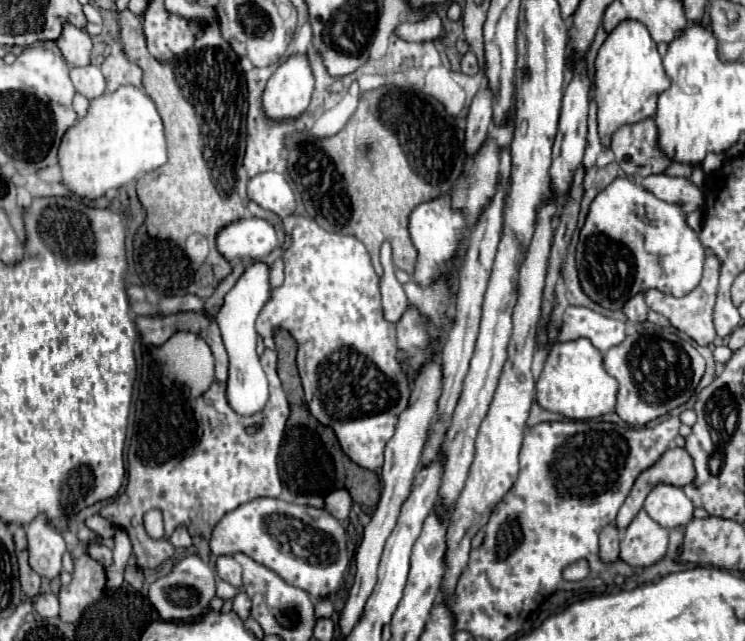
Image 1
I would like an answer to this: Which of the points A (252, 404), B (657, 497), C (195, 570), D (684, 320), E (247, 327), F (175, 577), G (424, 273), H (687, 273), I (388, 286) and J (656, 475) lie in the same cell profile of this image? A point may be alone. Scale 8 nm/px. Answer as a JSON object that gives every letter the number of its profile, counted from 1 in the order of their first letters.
{"A":1,"B":2,"C":3,"D":4,"E":1,"F":3,"G":5,"H":6,"I":7,"J":8}

